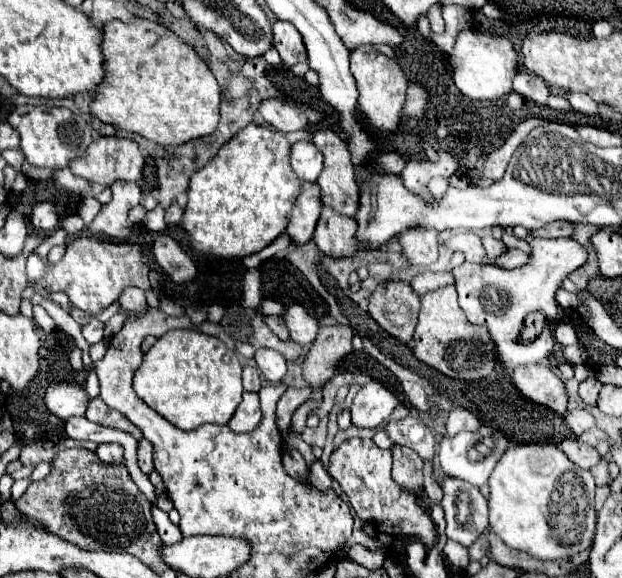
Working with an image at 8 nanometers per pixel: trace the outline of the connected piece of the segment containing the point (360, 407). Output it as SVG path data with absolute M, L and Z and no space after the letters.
M370 382L358 390L352 402L352 424L362 428L380 426L398 406L398 398L380 382Z

